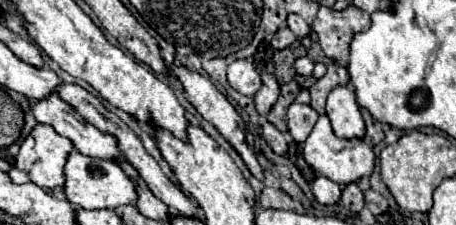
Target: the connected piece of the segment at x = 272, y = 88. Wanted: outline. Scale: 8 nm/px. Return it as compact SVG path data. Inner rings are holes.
M262 73L262 87L254 95L256 111L260 115L266 115L272 109L272 105L276 103L278 97L280 97L280 85L278 85L276 77L270 75L270 73Z

